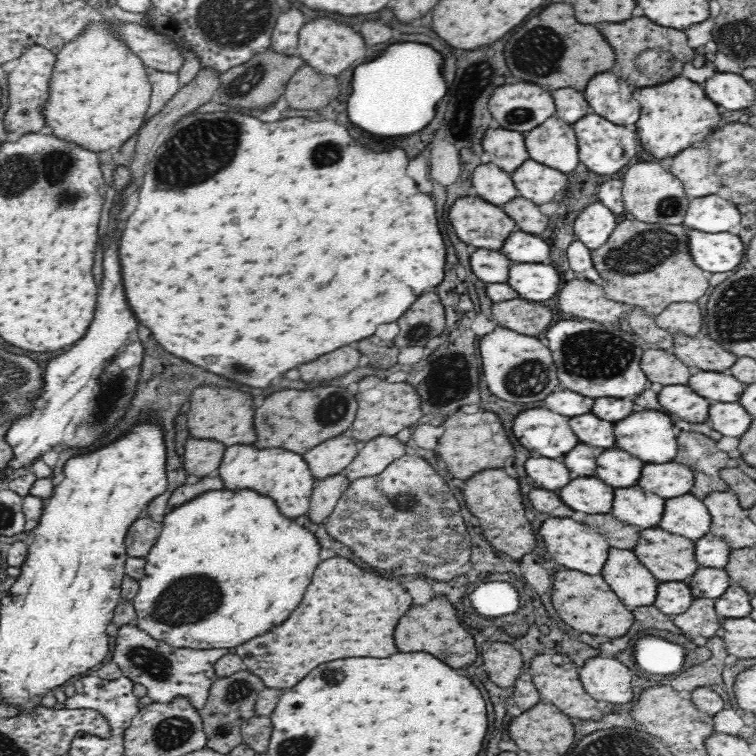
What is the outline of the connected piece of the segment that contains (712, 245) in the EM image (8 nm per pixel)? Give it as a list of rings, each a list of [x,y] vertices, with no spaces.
[[[688,229],[688,253],[707,274],[736,271],[744,258],[744,243],[735,231],[702,232]]]

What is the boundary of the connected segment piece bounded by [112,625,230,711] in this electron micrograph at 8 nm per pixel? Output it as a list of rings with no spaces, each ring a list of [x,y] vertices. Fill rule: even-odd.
[[[124,625],[118,629],[112,660],[134,685],[146,686],[147,696],[154,703],[172,704],[183,697],[190,706],[199,711],[206,705],[210,687],[216,679],[214,664],[228,652],[229,648],[222,647],[206,650],[172,647],[152,638],[138,627]]]

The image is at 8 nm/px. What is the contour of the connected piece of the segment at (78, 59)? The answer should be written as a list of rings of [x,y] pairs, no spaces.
[[[90,23],[79,37],[65,44],[55,55],[54,68],[48,82],[48,98],[40,106],[44,131],[98,154],[110,148],[119,149],[137,134],[145,122],[151,97],[147,73],[142,61],[110,33],[106,23]]]

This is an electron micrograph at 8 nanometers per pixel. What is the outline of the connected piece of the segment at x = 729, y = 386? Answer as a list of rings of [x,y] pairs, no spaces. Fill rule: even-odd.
[[[696,372],[689,378],[688,386],[708,398],[708,400],[716,400],[716,402],[736,402],[740,400],[740,394],[744,392],[744,386],[740,380],[736,380],[734,376],[726,376],[724,372]]]

